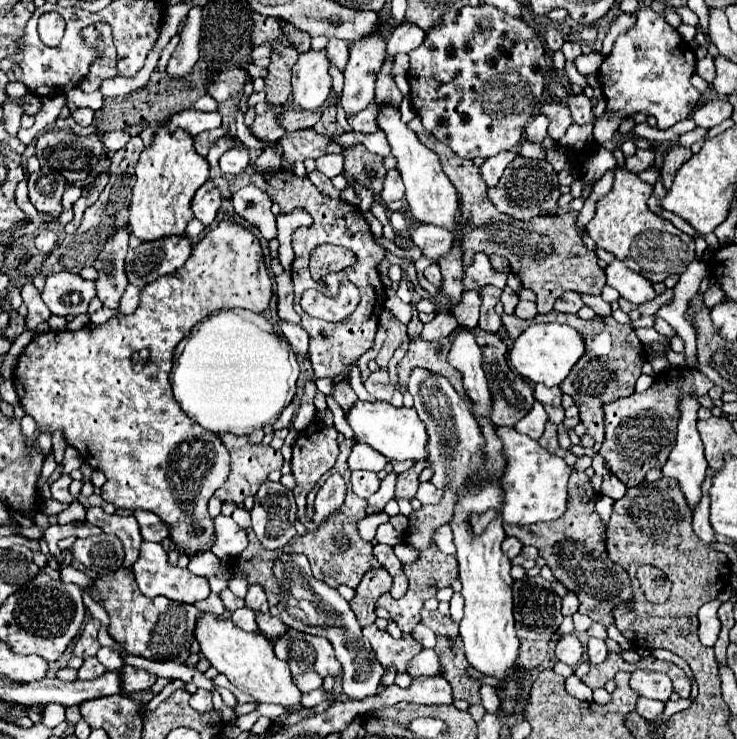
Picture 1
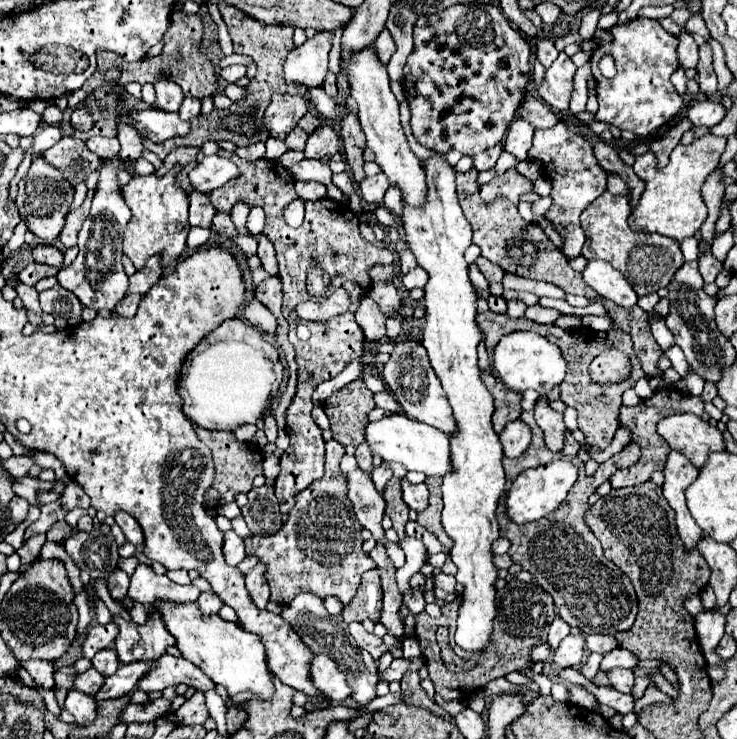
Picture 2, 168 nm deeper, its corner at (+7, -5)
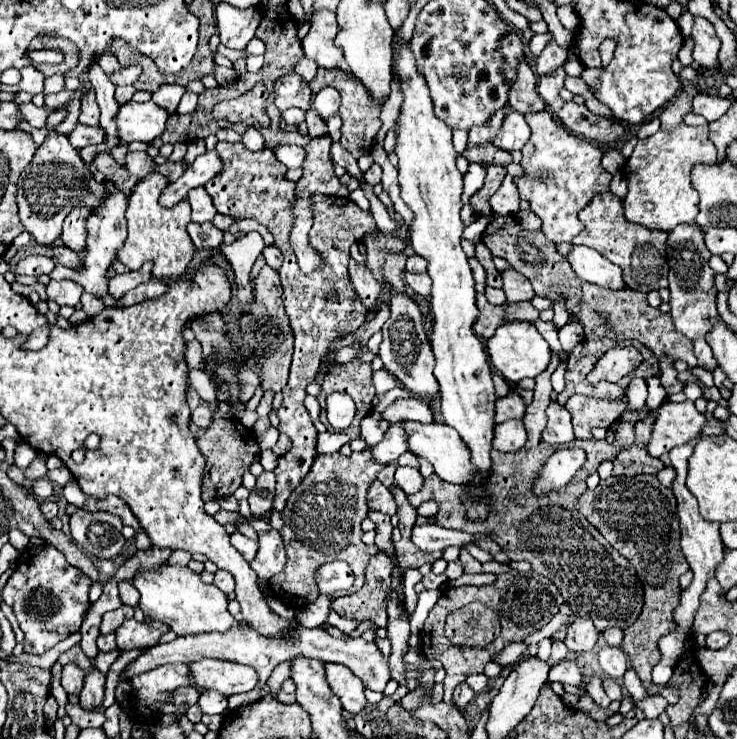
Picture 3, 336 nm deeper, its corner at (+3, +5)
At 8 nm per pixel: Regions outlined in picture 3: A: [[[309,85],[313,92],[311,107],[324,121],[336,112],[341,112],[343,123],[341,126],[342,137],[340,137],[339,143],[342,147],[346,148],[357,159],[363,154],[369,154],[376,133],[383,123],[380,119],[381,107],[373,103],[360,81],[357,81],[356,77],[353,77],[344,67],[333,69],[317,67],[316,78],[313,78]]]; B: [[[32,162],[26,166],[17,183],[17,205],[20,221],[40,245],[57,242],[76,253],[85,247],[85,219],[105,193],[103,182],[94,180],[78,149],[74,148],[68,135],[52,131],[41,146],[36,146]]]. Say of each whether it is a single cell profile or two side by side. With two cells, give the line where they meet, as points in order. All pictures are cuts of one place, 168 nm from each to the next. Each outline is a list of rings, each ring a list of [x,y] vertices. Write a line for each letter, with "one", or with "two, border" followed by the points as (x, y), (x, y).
A: two, border (313, 95), (325, 85), (331, 85), (339, 94), (340, 110)
B: two, border (90, 209), (86, 206), (76, 206), (63, 219), (58, 238), (59, 241)

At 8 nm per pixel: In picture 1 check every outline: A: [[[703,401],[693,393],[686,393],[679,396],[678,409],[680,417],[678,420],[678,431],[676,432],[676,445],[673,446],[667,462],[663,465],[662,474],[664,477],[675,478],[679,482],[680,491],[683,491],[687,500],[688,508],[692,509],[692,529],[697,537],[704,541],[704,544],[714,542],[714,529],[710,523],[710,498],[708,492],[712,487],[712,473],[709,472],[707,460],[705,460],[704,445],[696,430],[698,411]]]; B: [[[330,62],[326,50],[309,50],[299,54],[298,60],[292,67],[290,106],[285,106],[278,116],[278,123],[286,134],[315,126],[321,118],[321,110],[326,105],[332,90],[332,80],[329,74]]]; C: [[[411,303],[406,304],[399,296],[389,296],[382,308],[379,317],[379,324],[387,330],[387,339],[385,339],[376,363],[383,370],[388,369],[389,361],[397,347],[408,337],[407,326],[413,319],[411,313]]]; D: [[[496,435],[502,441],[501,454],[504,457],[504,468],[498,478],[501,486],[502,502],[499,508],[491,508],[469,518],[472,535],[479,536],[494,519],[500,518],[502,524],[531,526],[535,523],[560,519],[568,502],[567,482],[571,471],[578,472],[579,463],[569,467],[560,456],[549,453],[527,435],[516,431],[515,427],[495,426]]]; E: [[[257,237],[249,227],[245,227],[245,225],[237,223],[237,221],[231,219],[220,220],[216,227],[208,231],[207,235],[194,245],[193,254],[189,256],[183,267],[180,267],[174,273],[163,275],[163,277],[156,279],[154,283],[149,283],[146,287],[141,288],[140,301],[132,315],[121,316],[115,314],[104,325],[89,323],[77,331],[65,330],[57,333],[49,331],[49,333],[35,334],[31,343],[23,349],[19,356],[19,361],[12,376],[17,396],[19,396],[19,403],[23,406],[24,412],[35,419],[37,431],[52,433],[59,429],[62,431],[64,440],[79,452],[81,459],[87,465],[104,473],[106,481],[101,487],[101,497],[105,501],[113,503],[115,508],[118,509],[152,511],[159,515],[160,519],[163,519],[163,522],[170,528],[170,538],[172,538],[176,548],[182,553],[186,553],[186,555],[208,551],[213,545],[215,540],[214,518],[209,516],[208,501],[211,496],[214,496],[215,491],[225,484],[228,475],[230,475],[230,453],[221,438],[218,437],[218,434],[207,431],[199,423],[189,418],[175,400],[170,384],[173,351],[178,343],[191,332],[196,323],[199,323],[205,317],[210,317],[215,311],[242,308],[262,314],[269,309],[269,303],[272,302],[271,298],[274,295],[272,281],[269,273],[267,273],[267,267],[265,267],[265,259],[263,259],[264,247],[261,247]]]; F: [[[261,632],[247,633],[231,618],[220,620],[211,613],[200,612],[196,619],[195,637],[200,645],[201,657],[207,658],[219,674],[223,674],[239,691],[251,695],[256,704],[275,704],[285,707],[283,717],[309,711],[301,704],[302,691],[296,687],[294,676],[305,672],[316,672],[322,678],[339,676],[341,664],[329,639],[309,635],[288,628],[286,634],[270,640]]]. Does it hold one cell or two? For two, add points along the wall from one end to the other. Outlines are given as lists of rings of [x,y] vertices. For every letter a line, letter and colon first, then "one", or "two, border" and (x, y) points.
A: two, border (709, 472), (702, 481), (701, 495), (693, 510)
B: two, border (289, 106), (304, 109), (319, 112)
C: two, border (383, 307), (395, 317), (406, 326)
D: one
E: one
F: two, border (272, 640), (274, 653), (286, 664), (293, 676)

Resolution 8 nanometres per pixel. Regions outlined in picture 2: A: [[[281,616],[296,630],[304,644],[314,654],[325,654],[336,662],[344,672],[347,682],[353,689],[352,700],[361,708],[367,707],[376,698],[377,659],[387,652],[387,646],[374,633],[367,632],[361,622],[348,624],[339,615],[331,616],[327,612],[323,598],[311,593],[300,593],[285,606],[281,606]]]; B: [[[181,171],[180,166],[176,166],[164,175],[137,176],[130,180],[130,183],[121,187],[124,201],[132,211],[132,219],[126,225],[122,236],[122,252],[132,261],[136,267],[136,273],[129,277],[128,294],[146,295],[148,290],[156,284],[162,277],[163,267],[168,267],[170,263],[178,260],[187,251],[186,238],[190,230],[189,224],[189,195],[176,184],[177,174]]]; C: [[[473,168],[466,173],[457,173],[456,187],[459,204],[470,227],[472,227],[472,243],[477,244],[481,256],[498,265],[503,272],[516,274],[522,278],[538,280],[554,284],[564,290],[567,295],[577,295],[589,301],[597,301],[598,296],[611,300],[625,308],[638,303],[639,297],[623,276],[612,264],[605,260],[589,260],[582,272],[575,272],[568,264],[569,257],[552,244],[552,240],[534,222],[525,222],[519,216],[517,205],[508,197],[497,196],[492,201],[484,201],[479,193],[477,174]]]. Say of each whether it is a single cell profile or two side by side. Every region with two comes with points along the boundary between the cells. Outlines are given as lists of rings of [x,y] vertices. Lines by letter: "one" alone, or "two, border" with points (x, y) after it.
A: two, border (349, 624), (348, 633), (355, 643), (376, 659)
B: two, border (163, 266), (160, 263), (159, 256), (154, 254), (138, 270)
C: two, border (581, 272), (580, 275), (583, 281), (599, 295)

